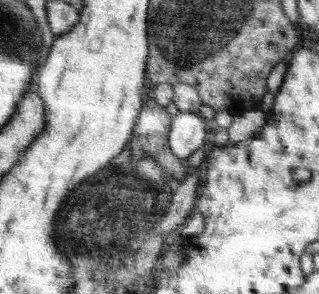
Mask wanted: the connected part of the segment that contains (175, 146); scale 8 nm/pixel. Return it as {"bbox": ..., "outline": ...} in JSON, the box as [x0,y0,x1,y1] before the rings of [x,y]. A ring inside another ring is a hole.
{"bbox":[168,112,204,160],"outline":[[[178,112],[172,118],[168,148],[176,158],[186,160],[190,154],[204,146],[204,138],[204,120],[198,116],[198,112]]]}

